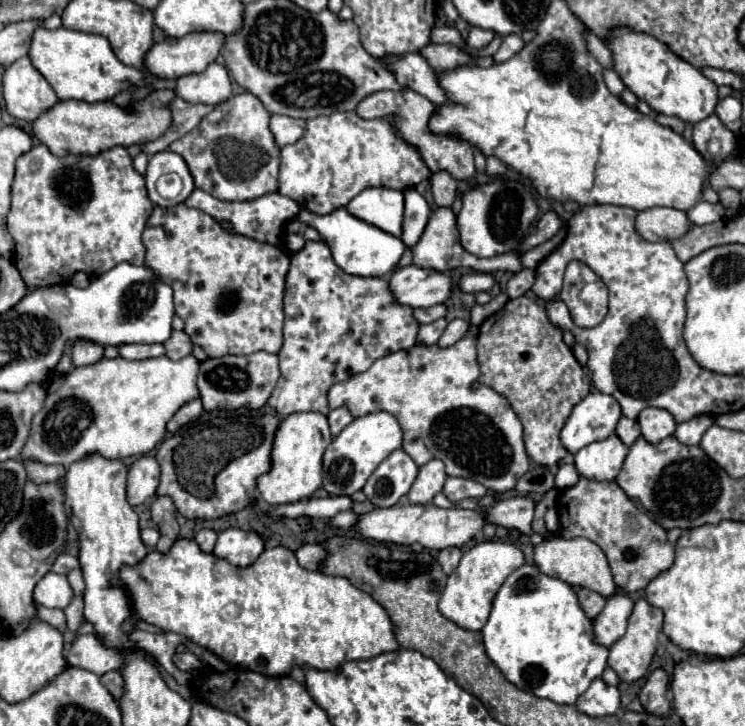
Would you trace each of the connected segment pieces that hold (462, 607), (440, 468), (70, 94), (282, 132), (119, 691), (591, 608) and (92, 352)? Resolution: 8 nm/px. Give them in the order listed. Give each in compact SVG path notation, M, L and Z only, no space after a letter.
M483 541L473 545L469 551L463 553L459 567L449 575L445 591L439 601L439 611L459 627L467 631L481 631L487 623L491 603L503 581L513 573L517 567L523 565L523 553L515 543L509 541Z
M431 459L423 467L419 467L417 479L415 479L413 487L409 489L407 501L413 503L413 505L427 505L427 503L431 503L435 493L439 493L443 489L445 477L447 477L445 465L439 459Z
M39 27L33 35L29 57L33 67L47 79L61 101L75 99L85 103L99 103L113 99L129 87L141 89L145 85L143 71L123 65L115 57L109 41L101 35L69 31L65 27L59 27L55 31Z
M271 115L271 131L279 147L297 143L307 129L305 119L289 119L287 115Z
M119 669L103 673L103 675L101 675L101 683L103 683L105 689L113 695L115 701L119 701L119 699L123 697L123 693L125 693L125 685L123 685L123 675L121 675Z
M577 589L577 599L579 599L579 605L589 619L593 619L607 603L605 597L601 597L601 595L597 595L595 591L589 591L589 589Z
M77 339L71 345L71 355L73 355L73 365L81 367L81 365L89 365L95 363L97 359L103 357L103 347L93 343L93 341L85 341L85 339Z

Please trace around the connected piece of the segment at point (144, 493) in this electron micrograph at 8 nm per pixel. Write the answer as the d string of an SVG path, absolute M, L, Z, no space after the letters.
M151 455L139 457L131 467L129 467L129 477L127 477L127 501L135 505L143 505L151 501L159 487L159 463Z

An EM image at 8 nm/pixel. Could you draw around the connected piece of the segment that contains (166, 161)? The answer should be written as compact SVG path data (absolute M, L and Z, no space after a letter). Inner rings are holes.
M173 151L155 153L155 155L149 159L147 173L145 173L145 183L147 183L147 195L149 195L149 199L151 199L155 205L159 205L159 207L173 207L173 205L185 201L185 199L191 195L191 191L195 189L193 177L191 177L191 173L189 173L183 157L177 155L177 153L173 153ZM165 173L177 173L177 175L181 177L181 181L183 181L183 191L179 193L179 197L177 197L175 201L163 199L163 197L157 193L157 189L155 189L157 179L159 179L161 175L165 175Z

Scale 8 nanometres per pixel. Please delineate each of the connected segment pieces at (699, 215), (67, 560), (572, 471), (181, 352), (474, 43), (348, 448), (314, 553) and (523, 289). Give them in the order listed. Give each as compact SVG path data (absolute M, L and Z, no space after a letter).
M699 201L693 209L689 209L687 211L687 215L689 215L689 219L695 223L695 225L705 225L705 223L715 223L715 221L719 221L721 217L723 217L723 205L719 205L719 203L707 203L707 201Z
M61 553L61 555L57 557L57 561L53 563L51 571L67 575L69 571L73 571L73 569L79 569L79 567L81 567L81 563L79 563L79 559L77 559L77 557L73 557L73 555L69 555L69 553Z
M563 463L555 475L555 489L563 491L565 487L573 487L573 483L577 483L579 477L581 475L579 475L575 463Z
M173 331L171 337L163 345L165 345L165 351L167 351L165 355L169 359L173 359L173 361L183 359L185 355L191 353L191 341L189 341L189 337L183 331Z
M471 27L469 37L467 37L467 45L473 49L483 49L485 45L489 45L493 39L493 31L481 29L481 27Z
M379 411L353 419L353 423L349 423L349 427L345 427L345 431L341 431L341 435L337 435L325 449L321 487L329 495L353 495L361 491L369 475L377 469L377 465L399 447L401 447L401 427L393 415Z
M305 543L295 551L295 557L301 567L317 571L317 563L321 563L321 547L315 543Z
M521 269L519 273L515 273L515 275L509 279L505 293L509 295L509 299L521 297L521 295L525 295L525 293L531 289L533 281L535 281L535 271L533 271L533 269Z

